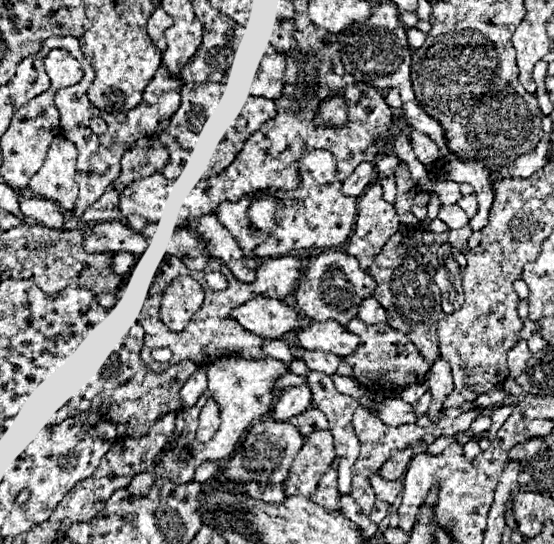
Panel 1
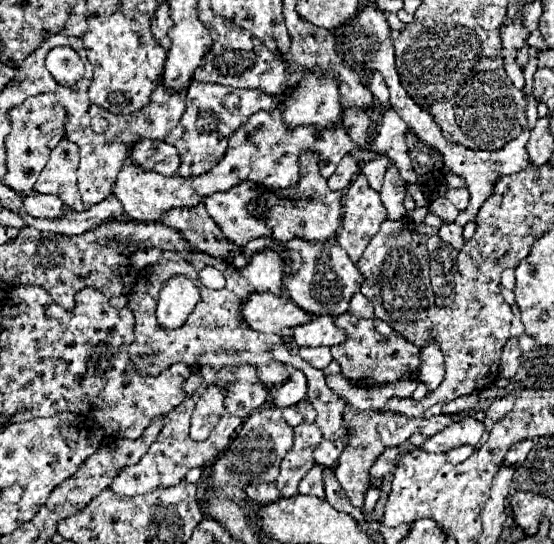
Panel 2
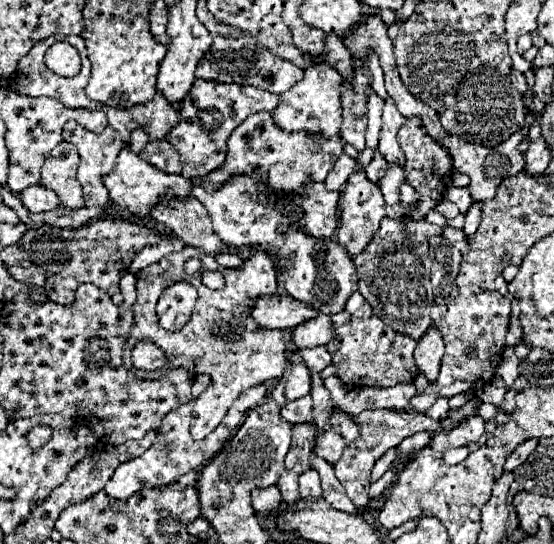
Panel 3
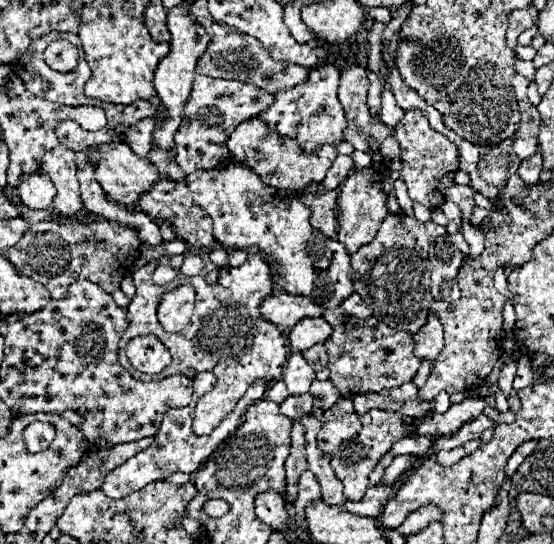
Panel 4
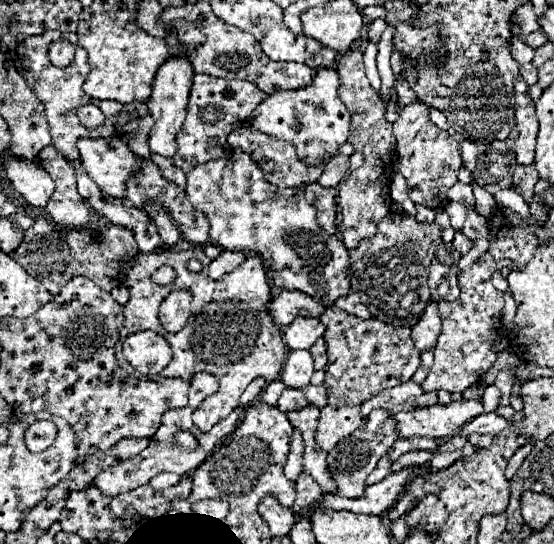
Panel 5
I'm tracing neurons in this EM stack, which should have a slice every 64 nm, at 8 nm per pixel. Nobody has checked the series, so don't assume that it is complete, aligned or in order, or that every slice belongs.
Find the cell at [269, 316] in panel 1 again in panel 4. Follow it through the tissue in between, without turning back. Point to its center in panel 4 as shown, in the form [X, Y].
[286, 310]

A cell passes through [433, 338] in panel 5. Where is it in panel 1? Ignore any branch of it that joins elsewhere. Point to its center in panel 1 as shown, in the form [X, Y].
[440, 382]

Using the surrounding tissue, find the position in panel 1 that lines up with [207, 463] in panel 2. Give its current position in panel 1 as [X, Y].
[211, 465]

